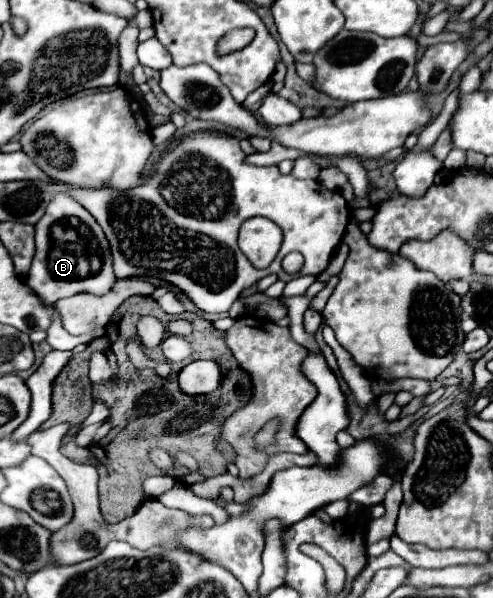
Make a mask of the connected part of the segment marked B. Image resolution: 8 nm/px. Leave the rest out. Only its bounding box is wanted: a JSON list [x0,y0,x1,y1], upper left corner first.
[24,195,114,307]

